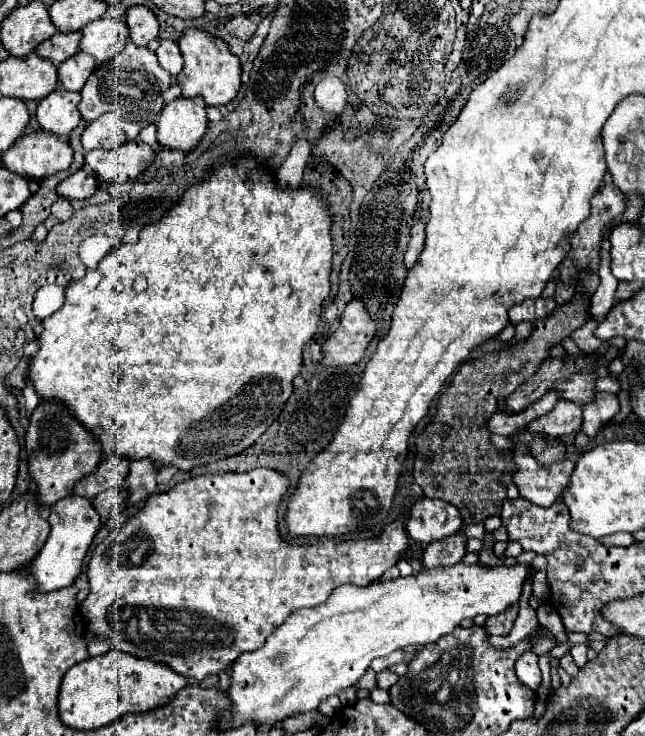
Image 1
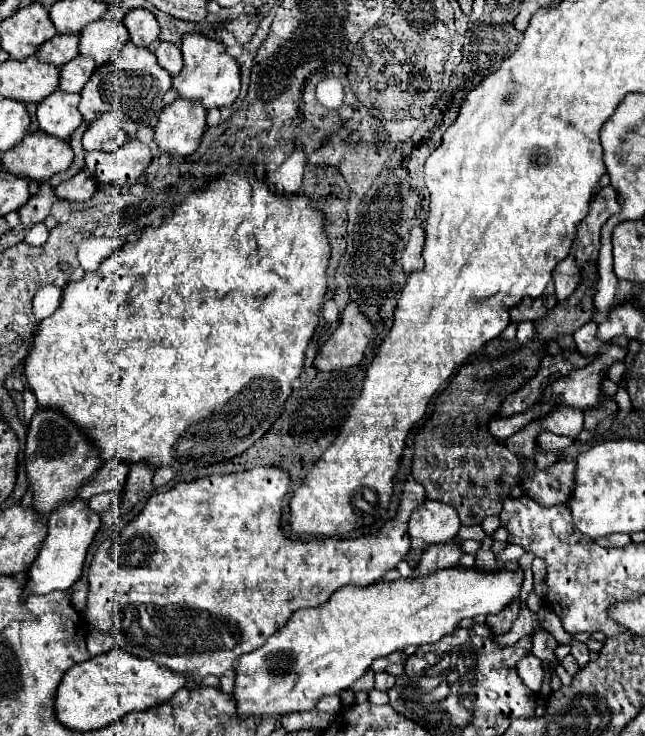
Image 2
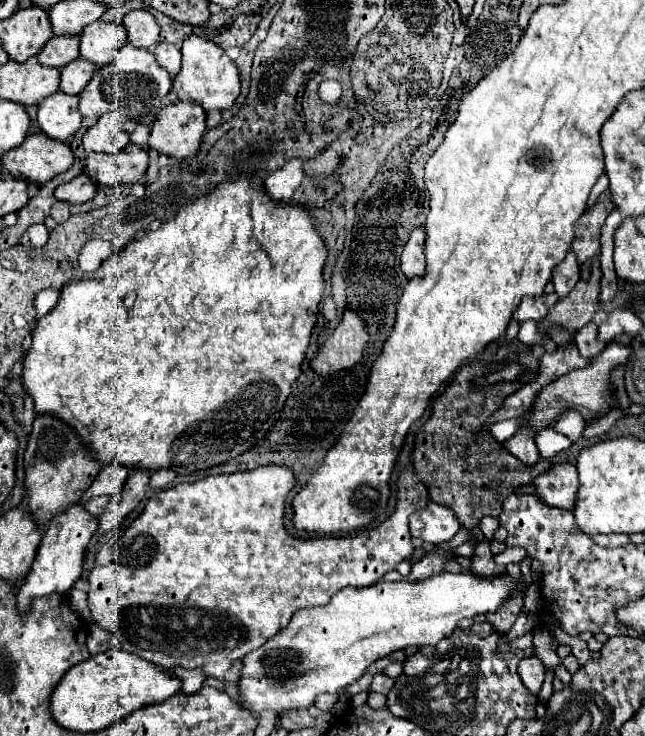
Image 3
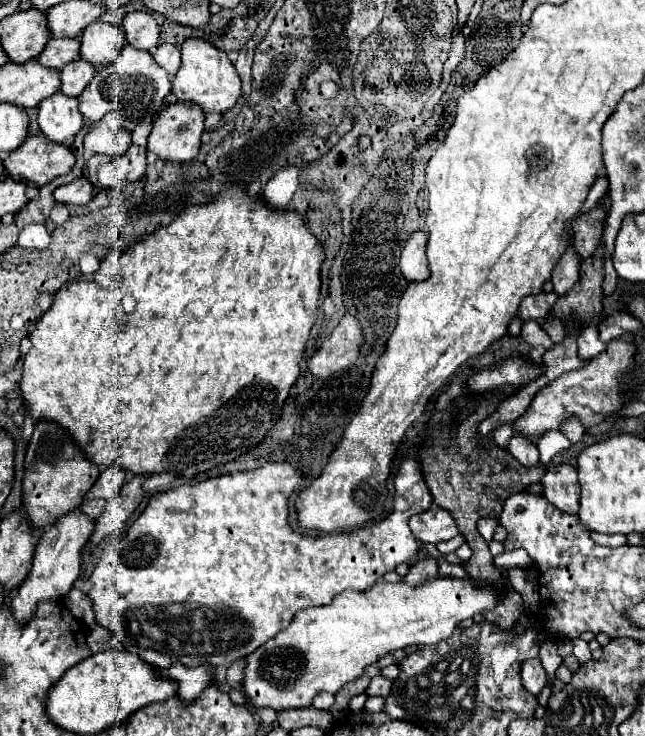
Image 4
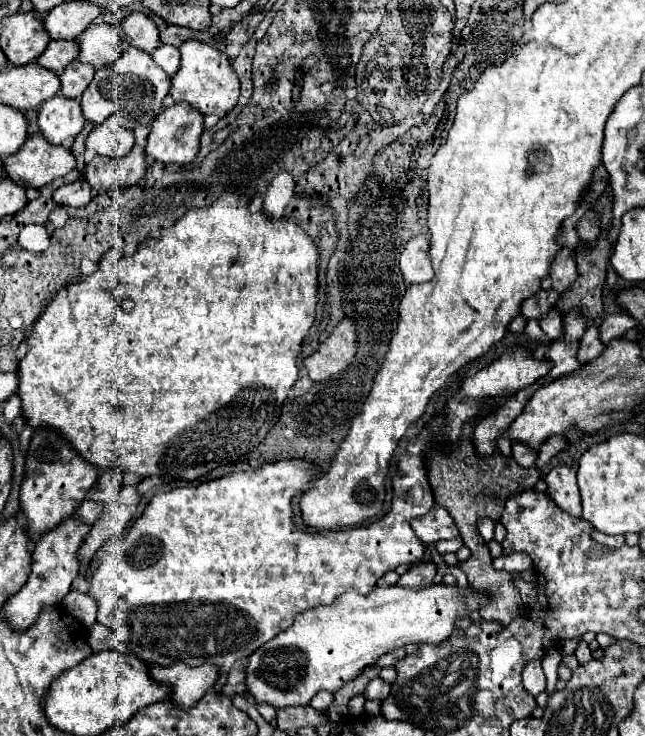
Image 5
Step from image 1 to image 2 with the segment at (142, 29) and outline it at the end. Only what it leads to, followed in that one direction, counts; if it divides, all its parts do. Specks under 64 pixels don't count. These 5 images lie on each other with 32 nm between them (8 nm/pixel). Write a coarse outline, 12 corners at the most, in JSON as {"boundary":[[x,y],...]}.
{"boundary":[[130,10],[124,18],[134,46],[148,48],[160,34],[154,14]]}

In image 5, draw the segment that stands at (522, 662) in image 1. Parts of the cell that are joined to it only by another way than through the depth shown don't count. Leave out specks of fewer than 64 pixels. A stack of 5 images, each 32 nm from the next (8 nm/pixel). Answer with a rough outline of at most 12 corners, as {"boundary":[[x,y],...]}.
{"boundary":[[540,660],[528,662],[522,684],[532,696],[546,690]]}

